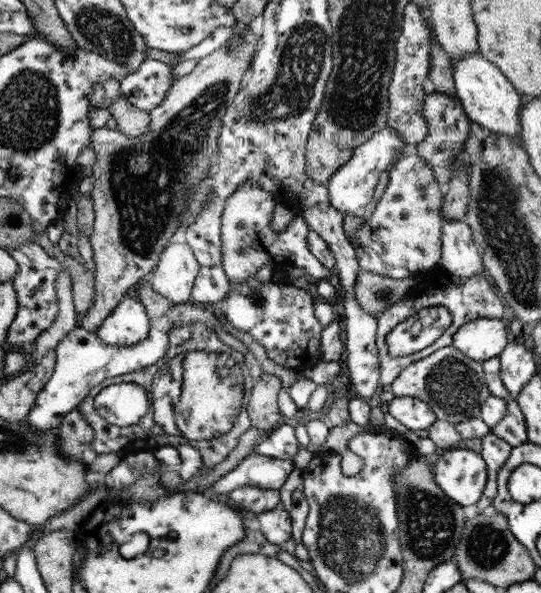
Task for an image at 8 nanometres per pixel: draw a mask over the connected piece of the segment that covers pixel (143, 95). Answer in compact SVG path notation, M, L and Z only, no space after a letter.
M150 58L120 82L120 90L129 102L141 110L151 111L163 104L163 98L177 81L173 69L171 64Z

